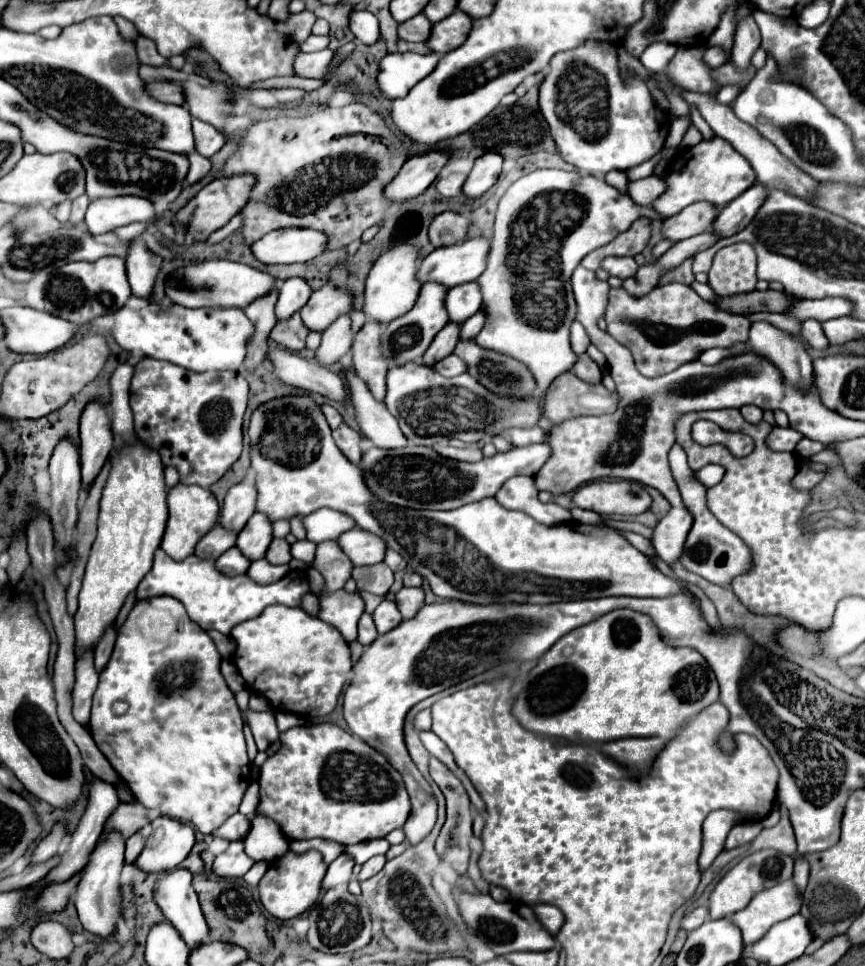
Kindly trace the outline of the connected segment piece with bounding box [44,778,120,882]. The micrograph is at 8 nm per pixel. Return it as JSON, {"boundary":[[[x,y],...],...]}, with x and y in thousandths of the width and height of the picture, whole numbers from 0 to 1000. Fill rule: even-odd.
{"boundary":[[[109,805],[104,810],[104,824],[102,824],[102,836],[92,849],[92,853],[88,855],[86,863],[81,865],[81,878],[76,884],[72,884],[72,890],[69,890],[69,896],[65,896],[65,901],[60,901],[60,905],[55,905],[55,909],[51,909],[51,913],[58,913],[58,911],[74,911],[74,909],[83,909],[83,905],[92,903],[99,894],[102,894],[102,888],[104,888],[104,882],[109,880],[111,872],[113,872],[113,865],[118,863],[118,857],[120,857],[120,851],[125,847],[125,843],[139,832],[139,826],[136,826],[136,820],[132,814]]]}

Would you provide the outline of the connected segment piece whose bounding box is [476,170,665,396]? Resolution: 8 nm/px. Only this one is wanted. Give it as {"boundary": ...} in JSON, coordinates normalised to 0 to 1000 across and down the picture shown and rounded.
{"boundary":[[[617,176],[597,186],[576,211],[564,275],[553,288],[560,306],[557,321],[562,321],[564,331],[557,344],[550,348],[550,354],[560,360],[587,366],[615,381],[624,404],[622,410],[629,410],[640,391],[661,383],[668,373],[659,360],[659,335],[666,329],[666,313],[659,294],[664,277],[677,263],[708,251],[717,240],[726,238],[738,224],[747,224],[751,228],[769,227],[762,222],[763,226],[758,226],[758,222],[754,215],[733,211],[726,201],[717,201],[698,186],[673,182],[668,178]]]}

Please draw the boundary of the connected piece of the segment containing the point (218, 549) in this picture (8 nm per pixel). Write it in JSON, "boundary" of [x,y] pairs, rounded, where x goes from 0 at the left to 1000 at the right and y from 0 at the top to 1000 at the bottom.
{"boundary":[[[250,542],[250,545],[229,561],[227,576],[229,576],[229,578],[250,580],[257,571],[261,571],[264,567],[268,567],[268,565],[273,563],[273,555],[275,555],[275,551],[261,549],[259,545]]]}

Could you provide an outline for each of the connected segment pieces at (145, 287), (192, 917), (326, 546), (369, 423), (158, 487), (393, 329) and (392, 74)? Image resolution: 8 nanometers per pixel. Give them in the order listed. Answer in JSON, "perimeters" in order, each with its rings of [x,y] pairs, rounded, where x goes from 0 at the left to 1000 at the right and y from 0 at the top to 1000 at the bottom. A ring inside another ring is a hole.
{"perimeters":[[[[162,246],[162,255],[153,255],[153,263],[146,265],[146,282],[153,296],[153,304],[157,308],[171,311],[176,306],[178,290],[185,282],[185,275],[187,267],[173,261],[166,248]]],[[[203,899],[192,905],[192,909],[180,915],[178,932],[222,983],[240,975],[240,957],[222,919],[220,901]]],[[[372,561],[372,563],[368,563],[368,569],[365,569],[363,588],[370,590],[370,594],[375,596],[375,602],[377,602],[375,609],[370,613],[365,613],[365,617],[377,617],[377,615],[384,615],[384,613],[398,609],[409,584],[393,569],[393,565],[388,561]]],[[[407,379],[398,381],[402,408],[407,412],[407,420],[412,424],[412,435],[416,447],[430,455],[437,464],[462,464],[469,460],[465,445],[460,443],[460,435],[449,427],[449,422],[437,416],[425,400],[414,391]]],[[[162,458],[134,466],[116,518],[113,553],[99,584],[92,611],[92,629],[86,636],[88,679],[113,669],[123,652],[134,644],[146,617],[155,613],[162,600],[176,590],[178,571],[187,561],[194,538],[192,511],[190,482],[185,472],[180,472],[180,466],[173,466]]],[[[495,292],[486,300],[486,308],[483,308],[481,317],[474,323],[458,329],[455,333],[446,335],[444,346],[442,346],[442,358],[444,358],[444,369],[451,375],[455,375],[455,373],[458,375],[474,375],[474,373],[481,373],[483,369],[488,371],[488,366],[495,362],[502,348],[518,335],[518,323],[513,317],[516,304],[518,304],[516,296],[504,294],[504,292]]],[[[458,54],[446,56],[439,64],[437,87],[439,93],[451,101],[469,99],[488,81],[492,81],[506,66],[509,56],[479,56],[479,54]]]]}

